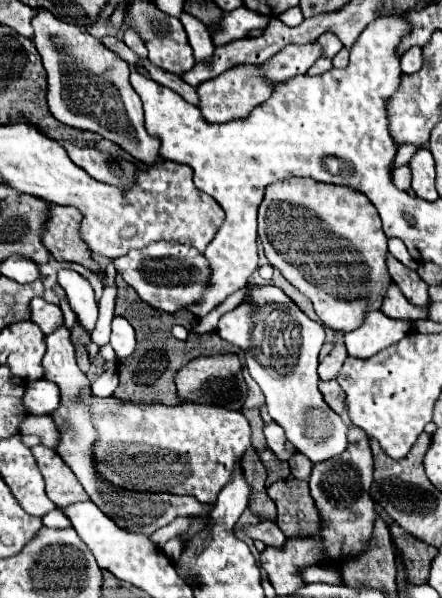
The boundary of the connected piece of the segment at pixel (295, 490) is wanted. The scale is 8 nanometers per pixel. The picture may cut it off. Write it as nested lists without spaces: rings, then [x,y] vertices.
[[[283,479],[275,481],[267,487],[267,495],[277,505],[277,525],[285,533],[285,537],[295,535],[311,535],[319,529],[319,513],[315,507],[315,501],[309,495],[307,481],[295,481],[295,479]]]

